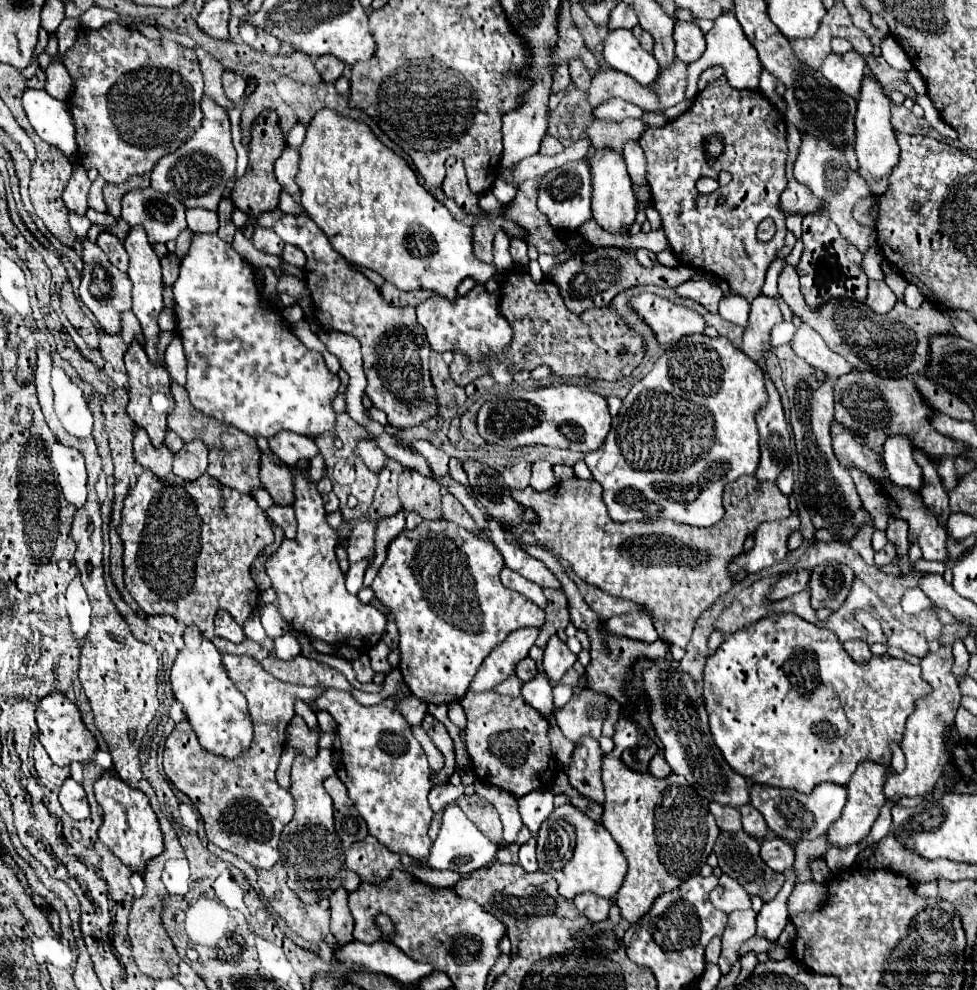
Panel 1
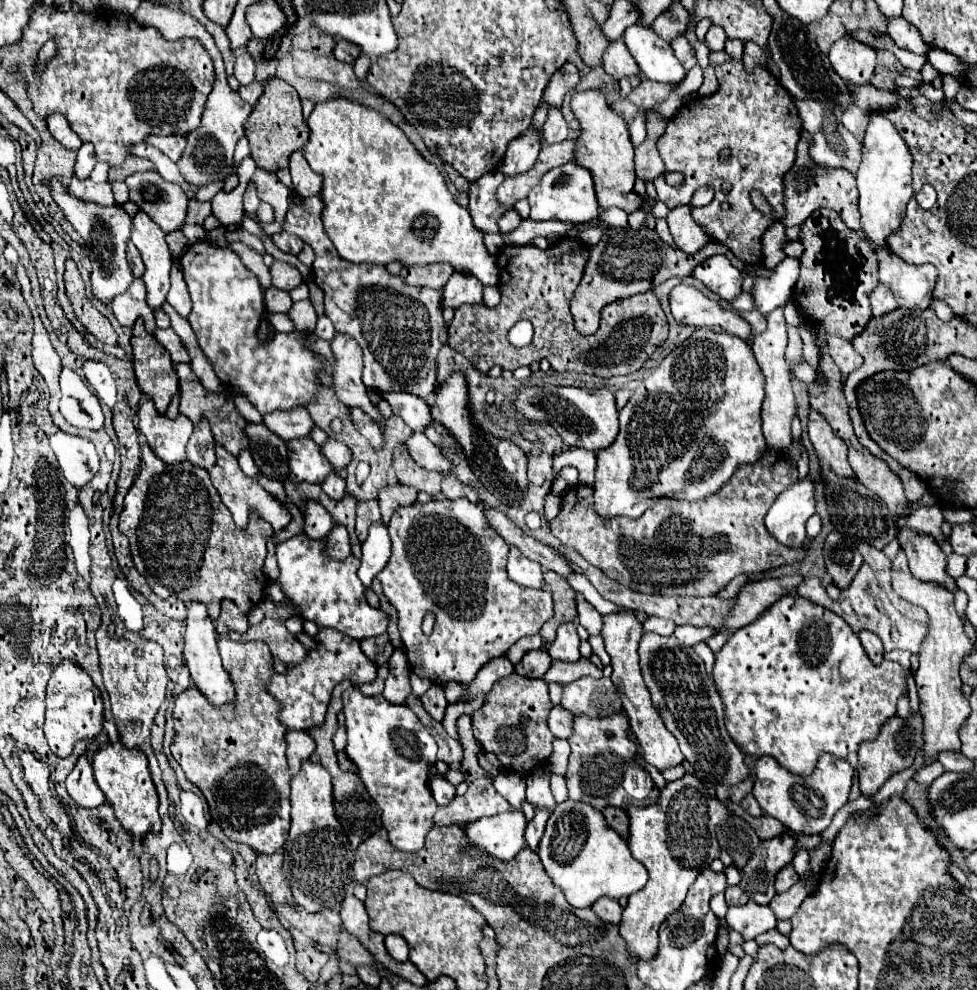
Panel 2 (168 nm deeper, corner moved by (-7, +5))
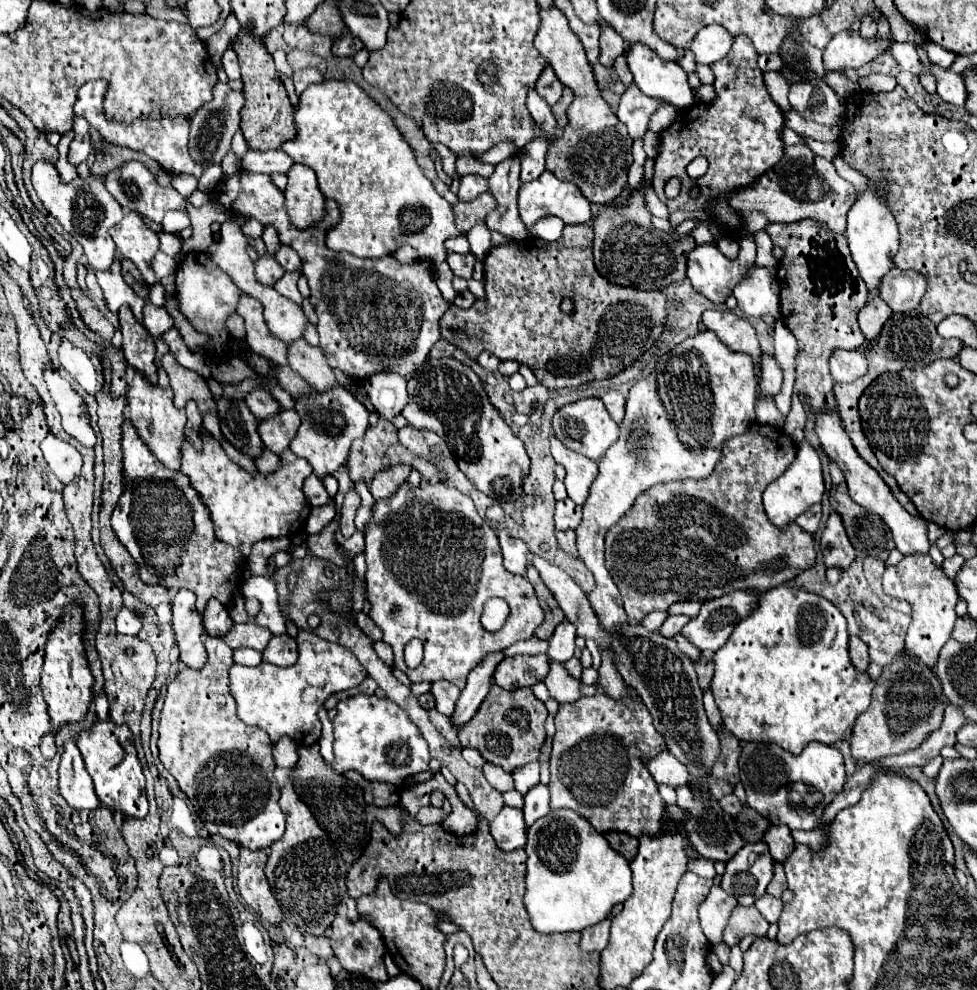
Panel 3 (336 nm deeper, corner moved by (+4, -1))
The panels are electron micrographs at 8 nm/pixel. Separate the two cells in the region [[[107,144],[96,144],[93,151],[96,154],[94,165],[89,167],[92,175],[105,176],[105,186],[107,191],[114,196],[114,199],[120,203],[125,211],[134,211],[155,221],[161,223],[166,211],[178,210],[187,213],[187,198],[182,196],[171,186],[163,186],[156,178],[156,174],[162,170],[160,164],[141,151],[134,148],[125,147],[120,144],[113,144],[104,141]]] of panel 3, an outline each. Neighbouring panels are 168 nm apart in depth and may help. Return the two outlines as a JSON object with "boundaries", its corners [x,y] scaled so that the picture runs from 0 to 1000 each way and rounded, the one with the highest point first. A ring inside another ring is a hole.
{"boundaries":[[[[108,142],[106,144],[110,145],[98,145],[95,147],[98,159],[96,167],[91,169],[94,177],[108,178],[111,174],[115,173],[115,170],[123,169],[123,167],[131,163],[144,163],[156,176],[161,176],[166,172],[165,167],[161,163],[144,153],[139,153],[137,149],[123,145]]],[[[131,163],[123,167],[123,169],[115,170],[115,173],[107,178],[107,188],[110,193],[117,198],[117,201],[123,205],[126,212],[143,215],[154,223],[165,225],[168,215],[175,211],[185,211],[185,213],[192,216],[191,200],[175,188],[164,186],[160,176],[156,176],[144,163]]]]}

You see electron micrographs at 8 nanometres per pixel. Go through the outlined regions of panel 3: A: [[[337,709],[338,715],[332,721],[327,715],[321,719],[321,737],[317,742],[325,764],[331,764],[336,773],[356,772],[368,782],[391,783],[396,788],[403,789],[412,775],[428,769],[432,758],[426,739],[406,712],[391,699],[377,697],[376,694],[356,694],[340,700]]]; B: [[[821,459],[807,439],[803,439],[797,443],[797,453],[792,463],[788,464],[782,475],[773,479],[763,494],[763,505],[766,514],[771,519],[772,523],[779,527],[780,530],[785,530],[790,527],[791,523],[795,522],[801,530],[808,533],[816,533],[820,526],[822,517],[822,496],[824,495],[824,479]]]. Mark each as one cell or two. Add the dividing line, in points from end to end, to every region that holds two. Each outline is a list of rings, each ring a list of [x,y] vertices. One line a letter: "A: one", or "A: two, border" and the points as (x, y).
A: two, border (331, 721), (333, 735), (333, 758), (331, 763)
B: two, border (820, 503), (812, 503), (795, 521)

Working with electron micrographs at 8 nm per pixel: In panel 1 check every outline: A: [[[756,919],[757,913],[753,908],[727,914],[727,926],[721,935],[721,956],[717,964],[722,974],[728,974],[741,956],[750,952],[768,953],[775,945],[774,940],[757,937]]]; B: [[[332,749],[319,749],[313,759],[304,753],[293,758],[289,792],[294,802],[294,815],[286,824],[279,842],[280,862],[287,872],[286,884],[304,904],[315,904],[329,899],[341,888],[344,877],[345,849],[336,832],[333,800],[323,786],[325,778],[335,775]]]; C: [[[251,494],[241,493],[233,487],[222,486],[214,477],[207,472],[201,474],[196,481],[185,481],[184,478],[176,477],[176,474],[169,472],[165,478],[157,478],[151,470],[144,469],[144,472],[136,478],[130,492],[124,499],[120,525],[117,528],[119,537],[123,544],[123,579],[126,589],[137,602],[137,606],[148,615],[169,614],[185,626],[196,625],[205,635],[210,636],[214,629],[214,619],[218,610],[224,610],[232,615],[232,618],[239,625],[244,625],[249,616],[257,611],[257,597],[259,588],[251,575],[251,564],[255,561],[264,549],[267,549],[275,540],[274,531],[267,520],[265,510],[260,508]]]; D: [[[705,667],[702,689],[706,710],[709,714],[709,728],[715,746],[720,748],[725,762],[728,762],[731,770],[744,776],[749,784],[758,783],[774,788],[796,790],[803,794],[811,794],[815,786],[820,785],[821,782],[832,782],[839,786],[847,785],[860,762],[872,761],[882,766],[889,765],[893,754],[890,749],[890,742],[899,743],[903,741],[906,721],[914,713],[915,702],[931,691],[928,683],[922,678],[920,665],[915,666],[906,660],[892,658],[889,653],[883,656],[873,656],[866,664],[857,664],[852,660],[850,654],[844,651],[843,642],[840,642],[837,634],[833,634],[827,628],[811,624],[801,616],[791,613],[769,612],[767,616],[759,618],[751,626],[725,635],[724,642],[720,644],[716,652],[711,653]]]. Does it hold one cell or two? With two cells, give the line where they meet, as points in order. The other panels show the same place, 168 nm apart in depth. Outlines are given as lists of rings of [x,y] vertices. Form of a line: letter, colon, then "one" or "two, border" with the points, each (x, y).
A: two, border (755, 935), (749, 937), (738, 948), (738, 955), (740, 957)
B: one
C: one
D: one

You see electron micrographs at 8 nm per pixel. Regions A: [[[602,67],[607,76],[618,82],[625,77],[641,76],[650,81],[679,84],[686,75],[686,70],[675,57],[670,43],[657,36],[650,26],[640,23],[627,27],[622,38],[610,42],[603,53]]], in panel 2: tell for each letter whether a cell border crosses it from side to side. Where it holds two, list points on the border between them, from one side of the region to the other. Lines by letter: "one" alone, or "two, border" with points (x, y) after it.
A: two, border (622, 38), (622, 43), (638, 66), (641, 75)

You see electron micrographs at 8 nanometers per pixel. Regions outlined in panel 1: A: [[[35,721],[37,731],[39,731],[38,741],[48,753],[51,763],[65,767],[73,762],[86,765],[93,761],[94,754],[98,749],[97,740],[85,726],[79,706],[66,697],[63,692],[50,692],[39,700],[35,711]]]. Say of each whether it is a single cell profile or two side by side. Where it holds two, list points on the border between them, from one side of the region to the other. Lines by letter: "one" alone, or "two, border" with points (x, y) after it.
A: one

